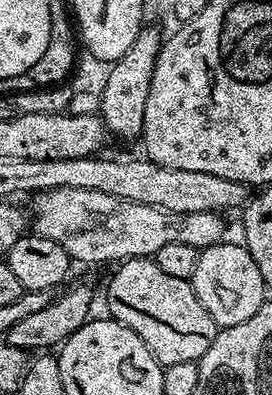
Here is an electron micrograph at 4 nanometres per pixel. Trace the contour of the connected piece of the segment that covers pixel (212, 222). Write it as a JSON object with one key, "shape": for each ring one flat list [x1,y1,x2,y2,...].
{"shape":[[79,187,43,190,32,194,31,201,32,232,59,243,74,262,120,263,130,257,152,258,166,243,187,243,187,247,200,251,226,240,226,218,211,211,167,211,163,207,103,195,103,191,83,191]]}

